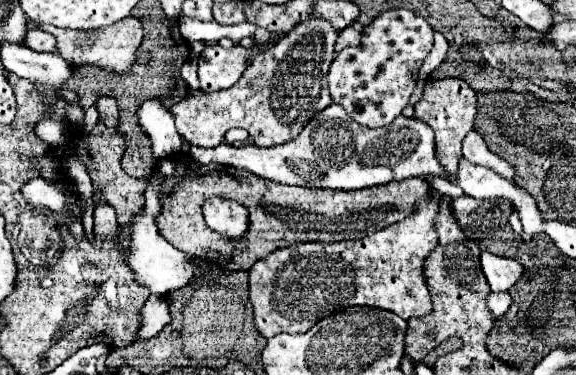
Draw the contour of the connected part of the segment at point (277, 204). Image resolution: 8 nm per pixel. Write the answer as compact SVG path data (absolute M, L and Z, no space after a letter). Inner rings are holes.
M182 150L170 154L170 160L176 164L176 170L170 178L176 180L162 178L162 214L156 218L158 232L178 250L184 250L192 256L200 256L206 260L214 260L228 270L248 272L254 262L266 258L272 250L288 248L296 242L336 242L364 238L410 216L416 200L432 192L424 178L408 178L402 182L346 192L286 186L218 162L198 164L192 160L188 152ZM212 196L232 198L248 210L250 224L246 230L248 234L244 234L246 246L242 252L236 252L236 240L220 236L206 226L202 216L202 204Z

